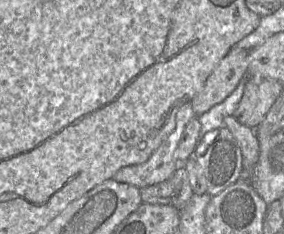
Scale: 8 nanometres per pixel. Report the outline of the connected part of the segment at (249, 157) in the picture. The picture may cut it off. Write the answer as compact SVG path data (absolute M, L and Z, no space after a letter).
M232 115L226 116L223 122L241 149L243 176L250 175L259 160L259 142L255 130L242 125Z

